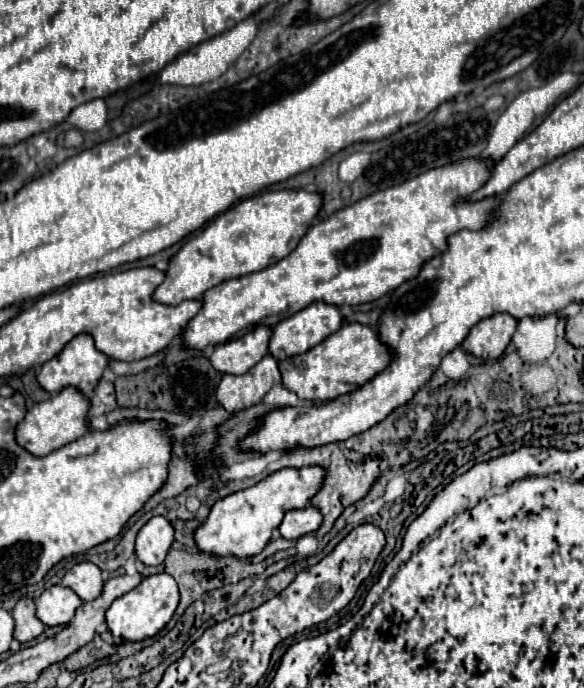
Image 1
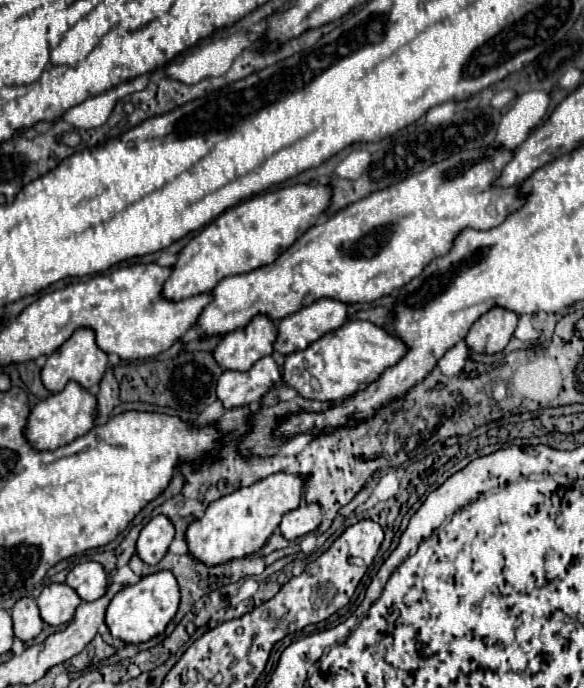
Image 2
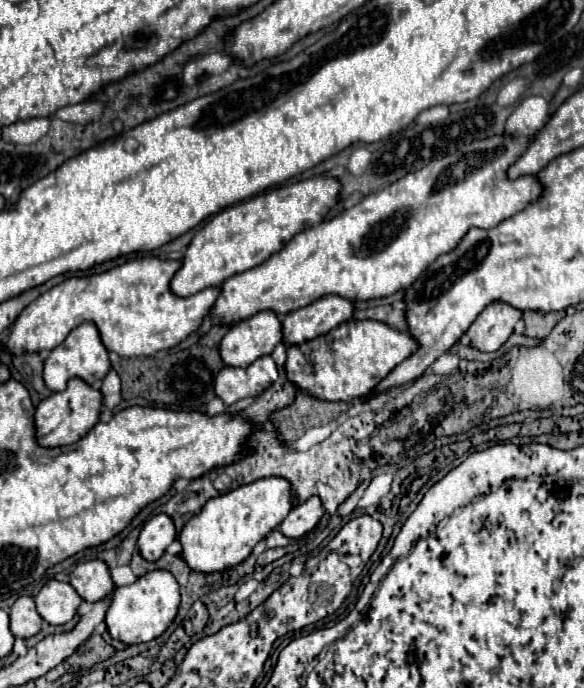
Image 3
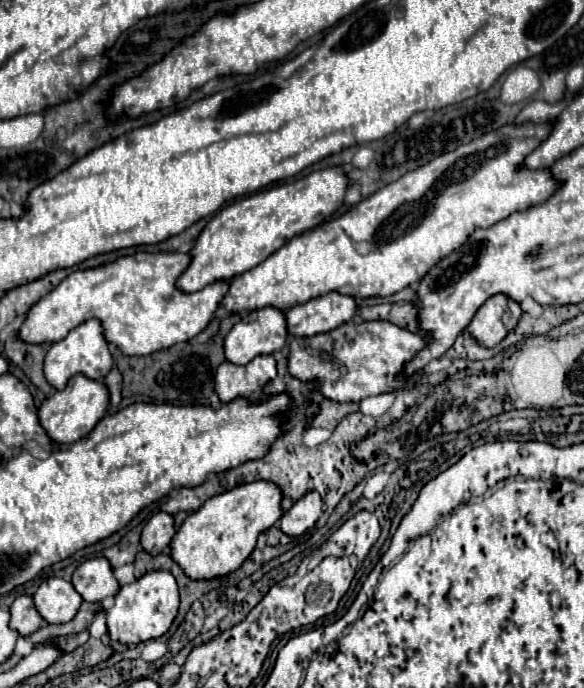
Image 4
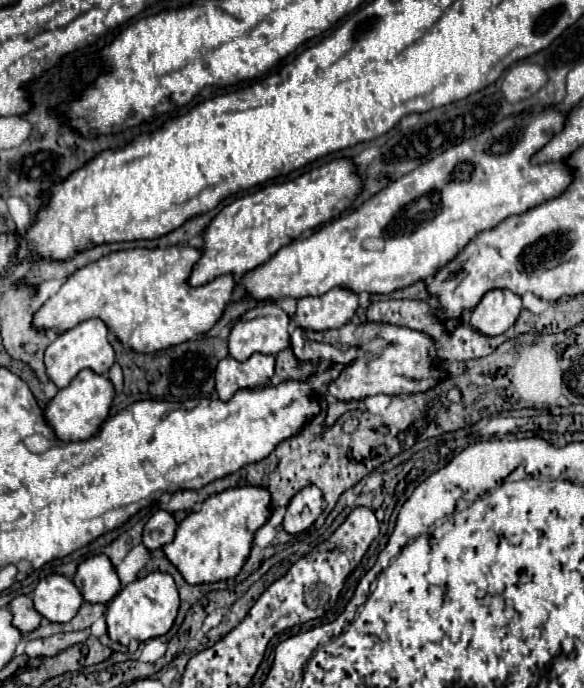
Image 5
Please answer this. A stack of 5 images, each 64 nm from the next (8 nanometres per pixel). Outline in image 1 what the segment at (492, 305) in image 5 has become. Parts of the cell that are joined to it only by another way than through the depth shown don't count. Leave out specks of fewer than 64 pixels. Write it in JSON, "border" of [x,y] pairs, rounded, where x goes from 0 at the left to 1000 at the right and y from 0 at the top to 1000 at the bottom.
{"border":[[[842,456],[805,480],[791,506],[822,523],[849,523],[873,500],[884,471],[887,465],[873,456]]]}

